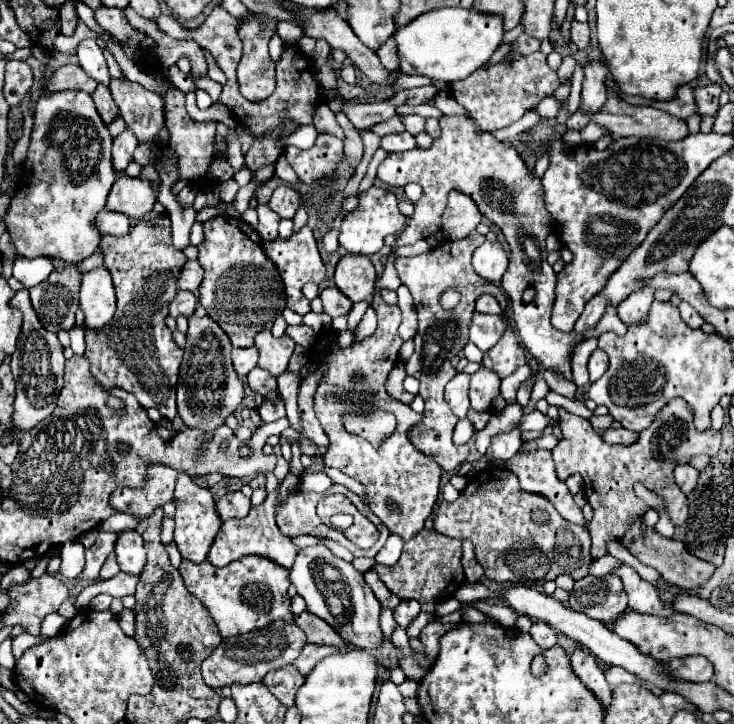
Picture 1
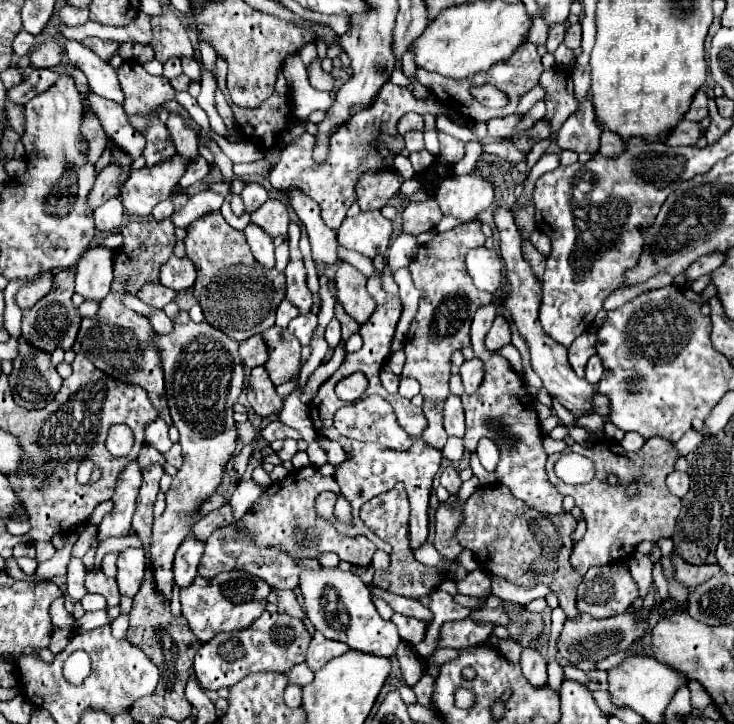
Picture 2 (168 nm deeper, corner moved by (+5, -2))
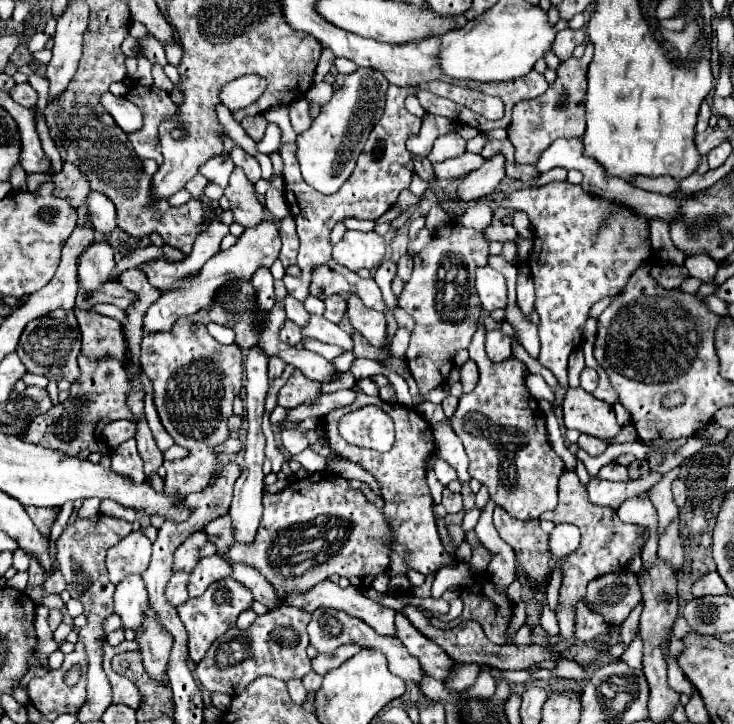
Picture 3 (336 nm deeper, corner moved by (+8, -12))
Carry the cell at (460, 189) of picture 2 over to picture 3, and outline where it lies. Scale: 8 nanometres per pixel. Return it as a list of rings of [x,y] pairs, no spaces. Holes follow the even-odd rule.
[[[497,154],[491,160],[487,160],[481,168],[463,176],[463,180],[457,188],[459,202],[469,204],[469,202],[475,202],[483,196],[489,196],[499,186],[499,182],[505,178],[503,164],[505,164],[505,158]]]

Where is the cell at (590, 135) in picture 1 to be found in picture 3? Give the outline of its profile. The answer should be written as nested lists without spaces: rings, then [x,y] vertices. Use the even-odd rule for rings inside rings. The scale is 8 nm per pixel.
[[[637,176],[633,180],[629,180],[629,184],[635,184],[635,188],[645,188],[645,190],[653,190],[653,192],[661,192],[665,196],[673,194],[679,188],[679,182],[675,178],[647,178],[647,176]]]

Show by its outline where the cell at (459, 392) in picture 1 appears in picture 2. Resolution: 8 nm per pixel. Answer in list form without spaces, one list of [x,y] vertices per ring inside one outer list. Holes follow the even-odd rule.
[[[450,394],[446,398],[442,414],[444,414],[444,430],[448,432],[448,436],[464,438],[464,410],[458,396]]]

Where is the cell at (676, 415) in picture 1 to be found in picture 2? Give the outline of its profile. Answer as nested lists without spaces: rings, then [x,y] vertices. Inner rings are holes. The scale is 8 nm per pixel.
[[[650,438],[638,452],[626,452],[620,444],[610,444],[610,442],[596,442],[588,448],[574,444],[568,446],[566,450],[578,452],[594,462],[596,474],[588,484],[572,486],[562,482],[558,476],[554,476],[554,464],[558,462],[560,454],[552,454],[546,462],[546,472],[550,476],[550,482],[558,488],[562,496],[572,496],[576,506],[582,510],[588,530],[584,538],[574,546],[570,564],[578,574],[586,574],[586,570],[594,564],[608,564],[608,562],[622,562],[628,560],[636,546],[644,540],[656,542],[660,538],[670,538],[674,530],[676,516],[680,512],[680,498],[676,498],[668,486],[666,486],[666,476],[674,470],[674,462],[678,458],[678,452],[670,440],[664,438]],[[614,472],[620,476],[620,486],[612,488],[606,484],[606,476]],[[638,480],[640,484],[640,494],[634,498],[626,496],[626,486],[628,482]]]

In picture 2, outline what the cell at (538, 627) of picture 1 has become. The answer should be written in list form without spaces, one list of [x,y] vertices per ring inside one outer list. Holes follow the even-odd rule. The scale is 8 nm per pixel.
[[[524,648],[522,650],[522,658],[520,658],[520,668],[522,668],[522,674],[526,676],[526,680],[532,686],[536,686],[536,688],[546,686],[546,682],[548,682],[546,660],[544,660],[544,656],[538,650]]]

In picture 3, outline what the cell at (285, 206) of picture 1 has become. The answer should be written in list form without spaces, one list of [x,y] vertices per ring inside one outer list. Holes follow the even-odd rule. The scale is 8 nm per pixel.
[[[263,220],[261,224],[257,224],[255,228],[245,228],[245,232],[241,234],[241,238],[237,240],[235,246],[231,246],[229,250],[221,250],[217,256],[209,258],[205,262],[205,266],[201,268],[201,272],[195,276],[195,280],[191,282],[183,282],[177,288],[171,288],[169,292],[161,294],[161,298],[149,306],[145,318],[143,318],[143,328],[145,332],[159,332],[159,330],[169,330],[175,320],[179,316],[187,316],[197,312],[199,308],[211,304],[215,292],[227,282],[227,280],[249,280],[253,276],[253,272],[261,266],[271,266],[277,256],[279,256],[279,248],[281,248],[281,238],[279,238],[279,230],[273,224],[273,220]]]

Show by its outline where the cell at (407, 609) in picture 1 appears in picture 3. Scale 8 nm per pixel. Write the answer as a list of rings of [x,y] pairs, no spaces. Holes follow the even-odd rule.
[[[397,612],[395,616],[395,628],[397,628],[395,636],[405,644],[411,656],[417,656],[417,660],[421,660],[425,674],[437,680],[445,680],[453,664],[445,650],[433,644],[433,640],[429,640],[427,636],[421,636],[421,632],[401,612]]]

